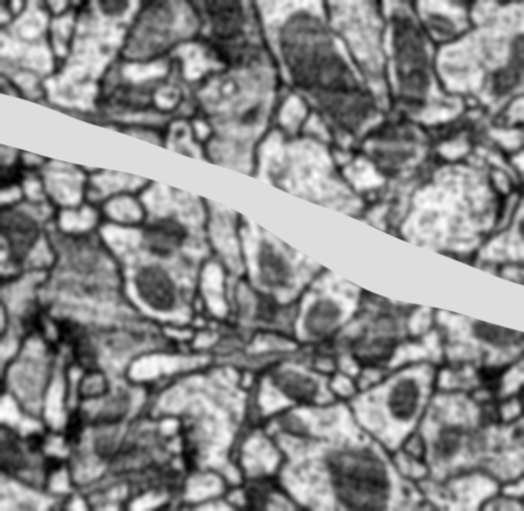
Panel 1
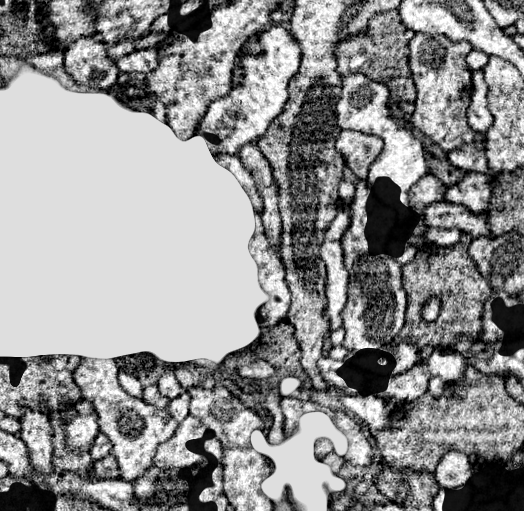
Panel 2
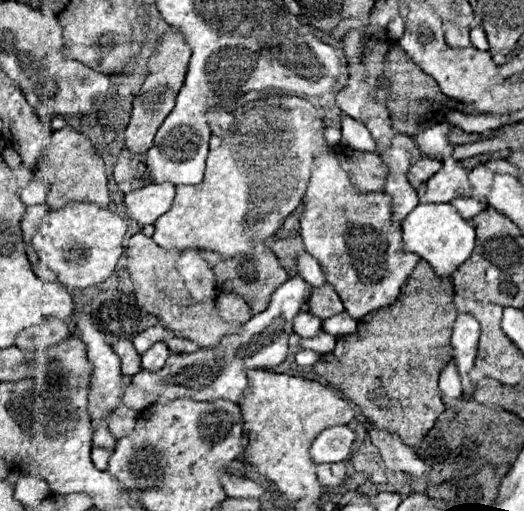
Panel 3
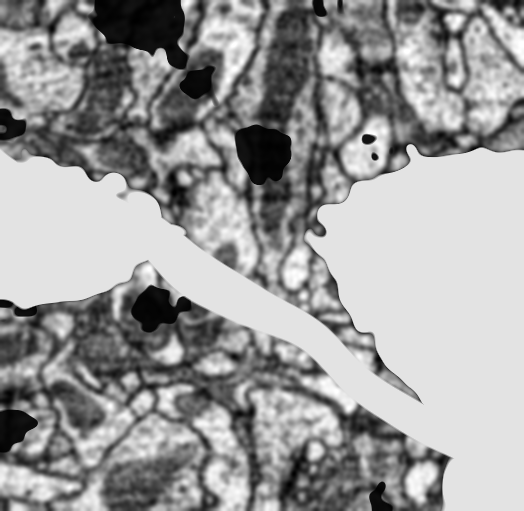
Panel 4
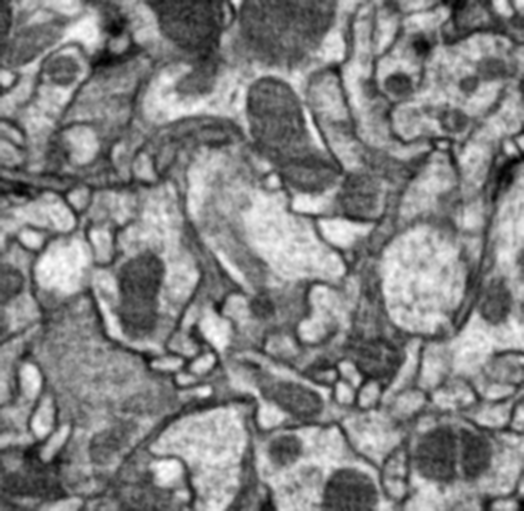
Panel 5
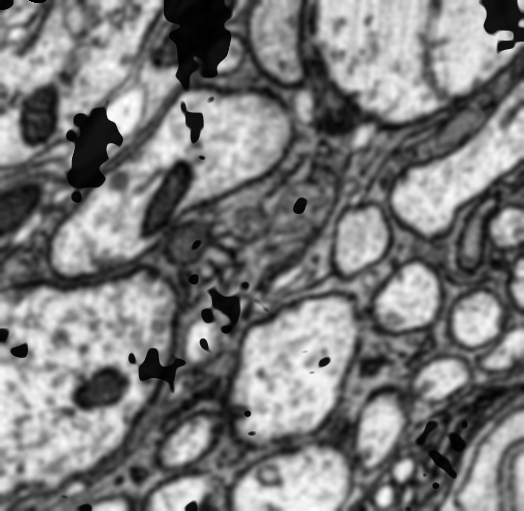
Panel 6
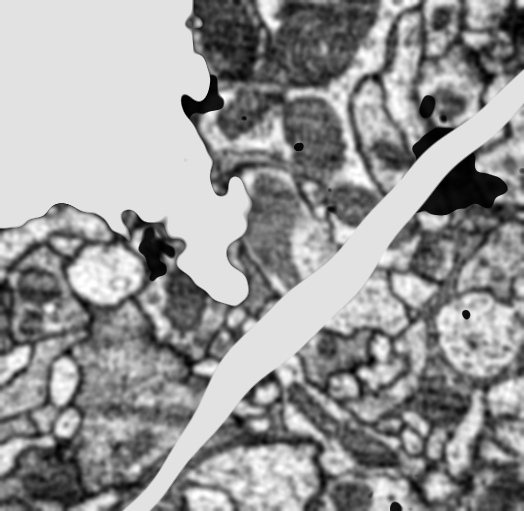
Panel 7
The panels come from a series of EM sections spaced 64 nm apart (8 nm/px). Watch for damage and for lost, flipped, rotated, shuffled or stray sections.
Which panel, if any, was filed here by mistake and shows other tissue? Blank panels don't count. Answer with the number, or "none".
6

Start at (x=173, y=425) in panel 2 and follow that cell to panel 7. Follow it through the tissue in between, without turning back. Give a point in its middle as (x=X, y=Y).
(x=437, y=487)

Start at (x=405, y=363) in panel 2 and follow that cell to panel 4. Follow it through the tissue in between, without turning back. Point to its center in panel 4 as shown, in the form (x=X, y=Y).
(x=335, y=318)

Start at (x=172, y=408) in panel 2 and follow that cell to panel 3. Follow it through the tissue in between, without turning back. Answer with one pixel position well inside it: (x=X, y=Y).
(x=154, y=358)

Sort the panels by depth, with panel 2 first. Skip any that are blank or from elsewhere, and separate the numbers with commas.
2, 4, 1, 5, 7, 3

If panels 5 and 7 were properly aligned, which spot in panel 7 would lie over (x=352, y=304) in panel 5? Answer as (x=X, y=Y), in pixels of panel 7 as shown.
(x=413, y=355)

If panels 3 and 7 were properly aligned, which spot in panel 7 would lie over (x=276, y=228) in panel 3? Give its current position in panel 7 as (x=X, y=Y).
(x=267, y=276)

